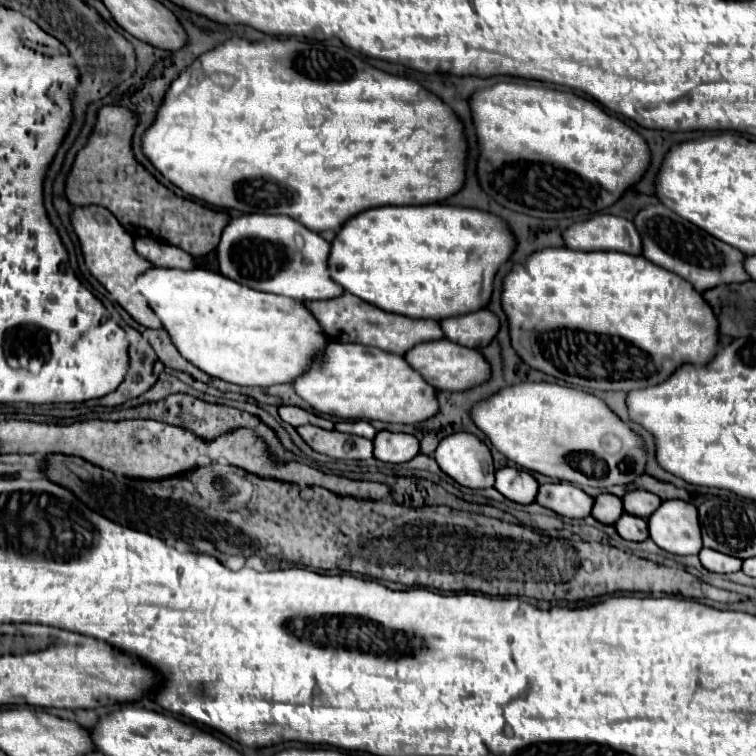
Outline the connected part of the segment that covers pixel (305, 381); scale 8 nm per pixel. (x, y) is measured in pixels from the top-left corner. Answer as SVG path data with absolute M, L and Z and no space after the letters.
M332 342L326 348L324 366L312 366L292 384L316 412L344 420L380 420L416 424L438 414L438 392L406 364L404 356L364 344Z

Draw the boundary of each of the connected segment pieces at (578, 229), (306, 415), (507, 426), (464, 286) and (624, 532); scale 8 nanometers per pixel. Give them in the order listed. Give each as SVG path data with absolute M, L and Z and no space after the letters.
M600 214L570 226L564 232L564 240L572 250L614 250L636 256L642 254L640 234L636 234L634 222L612 214Z
M280 406L278 414L286 424L292 424L294 428L304 426L304 424L316 424L324 430L334 430L334 422L330 422L330 420L326 420L314 412L308 412L304 408L298 408L298 406Z
M524 382L500 390L490 400L478 402L472 408L470 416L474 424L486 432L490 442L506 458L514 460L518 466L530 472L540 472L556 480L566 480L576 486L592 486L592 488L610 488L618 484L626 486L632 484L638 476L646 474L646 450L640 434L636 434L626 422L622 422L604 404L604 400L584 390L546 384L546 382Z
M382 206L350 218L332 242L332 278L350 294L408 318L444 320L488 306L498 268L516 250L516 236L496 214L448 206Z
M622 514L620 520L614 524L618 534L624 538L624 540L630 540L630 542L642 542L648 538L648 526L646 526L646 520L640 520L632 514Z

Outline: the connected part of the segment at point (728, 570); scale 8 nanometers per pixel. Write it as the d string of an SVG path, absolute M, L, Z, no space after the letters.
M702 548L700 562L708 572L714 572L714 574L732 574L732 572L738 572L742 568L740 558L726 556L726 554L710 550L710 548Z

